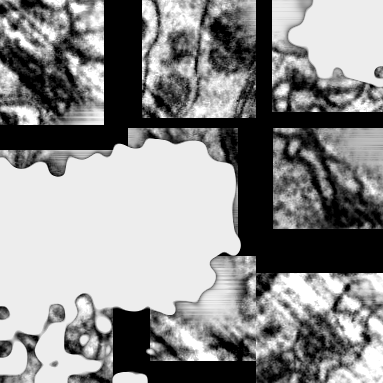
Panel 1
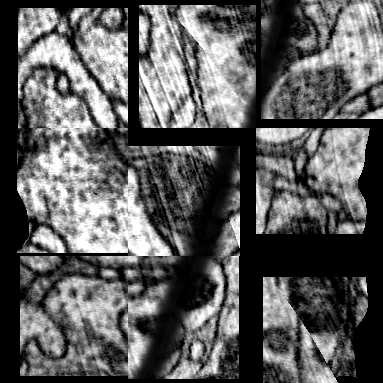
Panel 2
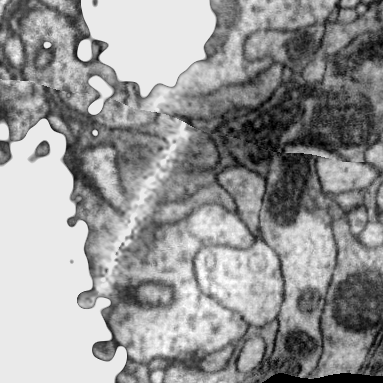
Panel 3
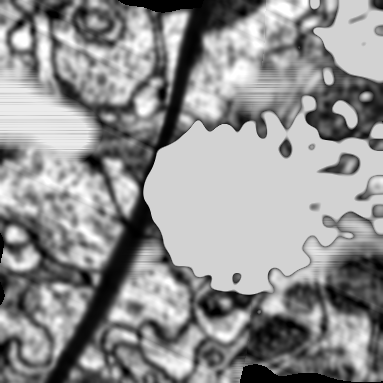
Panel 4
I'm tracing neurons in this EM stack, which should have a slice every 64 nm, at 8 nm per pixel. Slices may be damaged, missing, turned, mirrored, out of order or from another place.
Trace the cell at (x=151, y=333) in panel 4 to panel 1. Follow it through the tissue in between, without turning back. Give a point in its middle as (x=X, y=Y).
(x=336, y=98)

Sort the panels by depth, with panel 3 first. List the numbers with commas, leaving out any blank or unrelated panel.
3, 1, 2, 4

